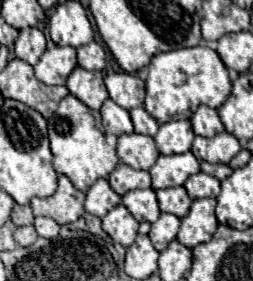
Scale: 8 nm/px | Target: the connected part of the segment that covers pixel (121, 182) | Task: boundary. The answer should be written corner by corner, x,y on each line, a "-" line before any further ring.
120,162
108,176
108,182
116,194
124,196
126,192
136,188
150,188
150,174
144,170
134,170

